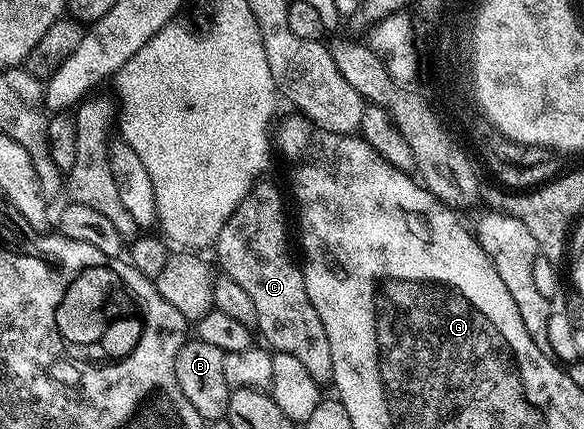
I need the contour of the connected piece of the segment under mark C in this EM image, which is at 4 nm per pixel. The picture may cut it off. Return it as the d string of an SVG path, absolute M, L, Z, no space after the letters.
M265 180L255 182L253 188L244 196L244 200L240 200L236 212L228 216L220 232L216 243L218 262L222 265L221 273L236 280L236 284L240 284L240 288L244 288L244 292L248 292L248 297L252 299L258 321L256 330L260 338L262 333L261 341L271 351L296 356L318 383L326 384L334 376L332 348L328 348L328 332L324 332L324 324L320 324L320 316L316 316L316 308L312 308L312 300L308 300L308 288L304 284L299 259L294 259L294 254L290 251L290 230L286 227L285 210L282 194L272 183Z

